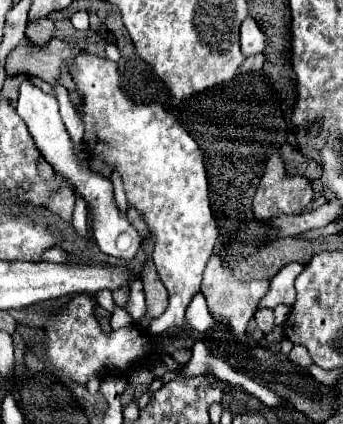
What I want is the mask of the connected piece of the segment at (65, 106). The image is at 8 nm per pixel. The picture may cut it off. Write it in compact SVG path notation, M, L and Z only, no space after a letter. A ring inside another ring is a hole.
M60 84L53 86L53 90L58 100L59 112L67 131L69 132L75 146L77 146L77 148L81 148L84 125L70 102L68 91Z

